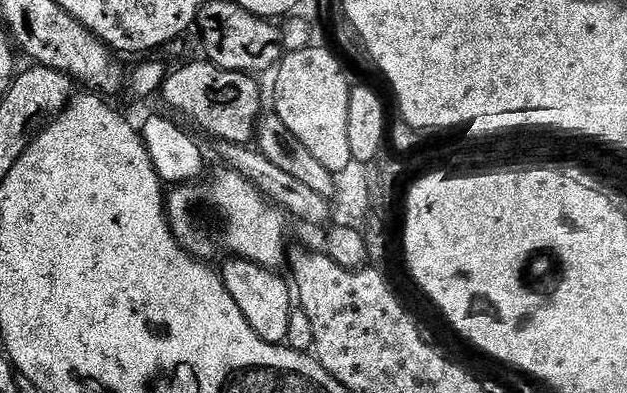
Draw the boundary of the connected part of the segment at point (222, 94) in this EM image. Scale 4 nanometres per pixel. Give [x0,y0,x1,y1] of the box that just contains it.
[161,59,265,146]

